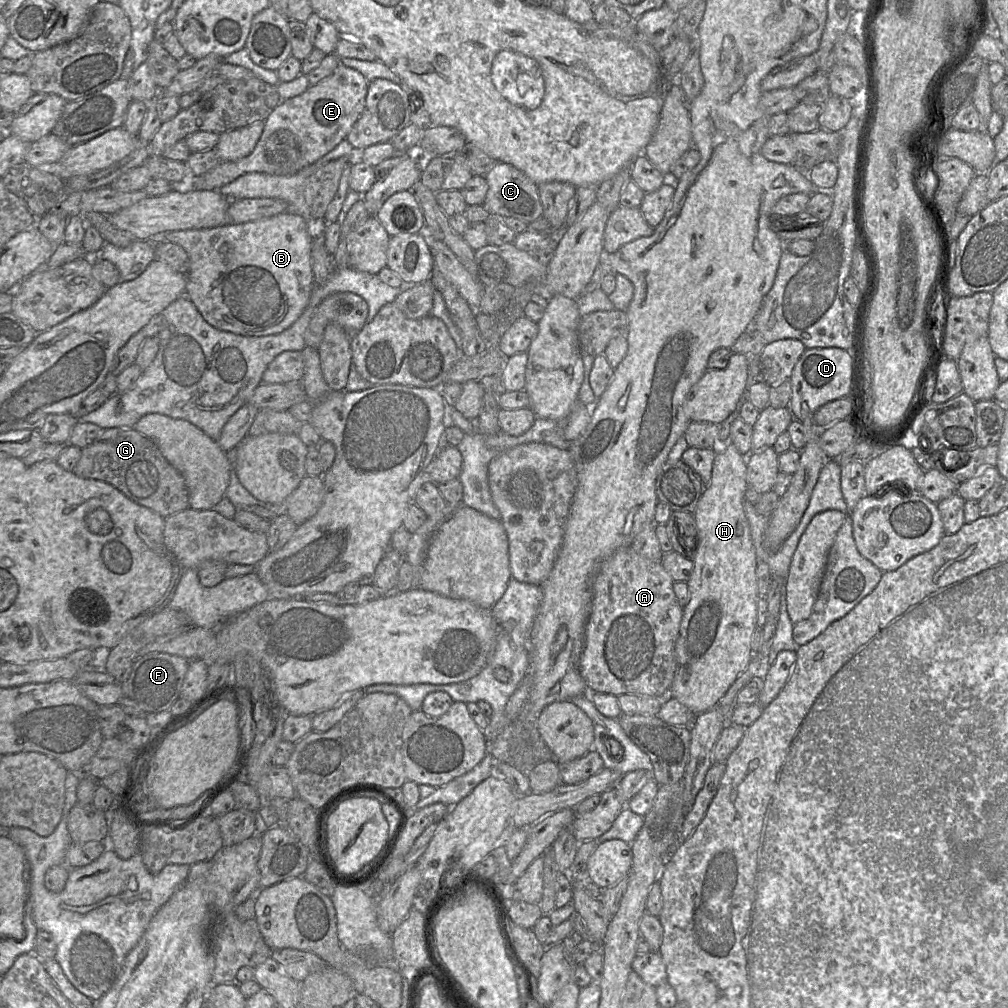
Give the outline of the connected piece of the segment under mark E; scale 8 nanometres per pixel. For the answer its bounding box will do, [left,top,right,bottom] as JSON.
[189,63,369,190]

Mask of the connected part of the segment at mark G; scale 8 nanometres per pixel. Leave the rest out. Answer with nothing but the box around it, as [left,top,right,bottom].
[74,428,189,518]

